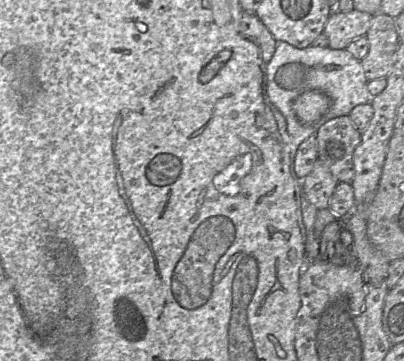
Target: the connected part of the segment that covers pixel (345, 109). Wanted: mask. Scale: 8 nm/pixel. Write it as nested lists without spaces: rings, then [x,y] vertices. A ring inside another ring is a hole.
[[[277,41],[274,55],[266,64],[266,76],[268,97],[287,122],[290,137],[290,163],[293,161],[293,166],[299,145],[315,135],[319,124],[335,117],[349,115],[357,105],[372,104],[375,97],[368,90],[368,80],[365,77],[361,60],[356,59],[346,49],[312,46],[297,48],[287,42]],[[311,90],[327,95],[331,100],[331,105],[318,124],[305,125],[296,117],[292,104],[300,94]]]

